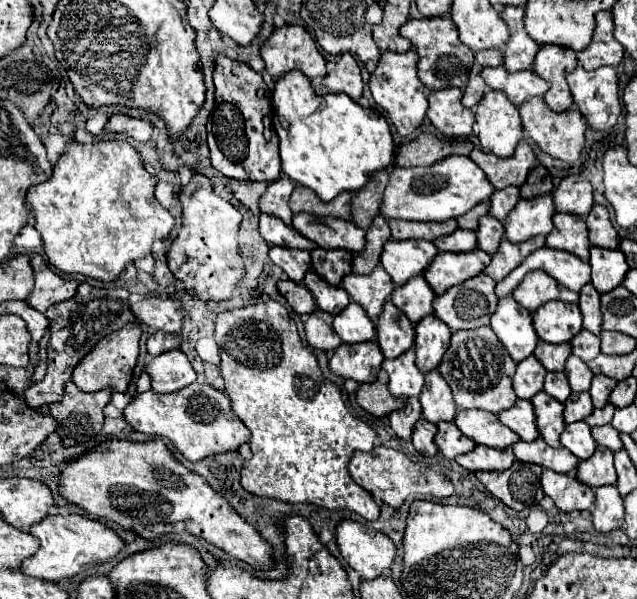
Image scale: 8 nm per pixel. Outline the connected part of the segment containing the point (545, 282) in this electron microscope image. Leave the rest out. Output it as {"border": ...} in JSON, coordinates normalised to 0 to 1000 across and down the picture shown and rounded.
{"border":[[[832,452],[823,469],[807,482],[804,496],[826,513],[832,523],[838,523],[848,509],[879,499],[889,506],[907,506],[907,489],[882,479],[873,466],[867,466],[860,456],[851,452]]]}

